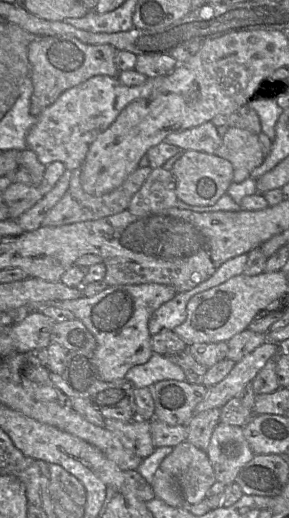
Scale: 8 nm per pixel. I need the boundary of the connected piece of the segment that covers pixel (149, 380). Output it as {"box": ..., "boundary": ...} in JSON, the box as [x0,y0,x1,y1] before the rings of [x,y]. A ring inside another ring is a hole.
{"box":[126,352,186,388],"boundary":[[[154,352],[148,362],[132,367],[126,378],[136,388],[150,388],[163,380],[186,381],[185,373],[178,365]]]}

